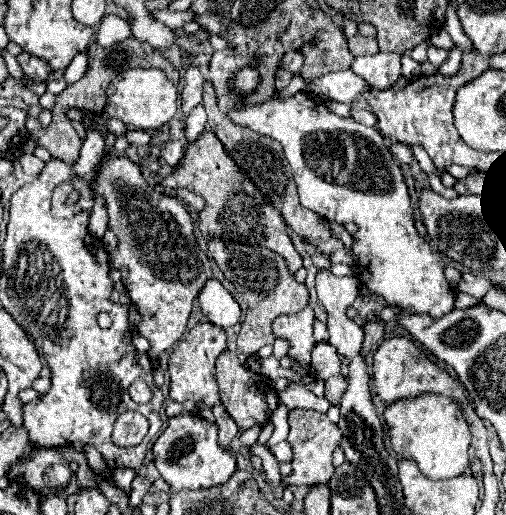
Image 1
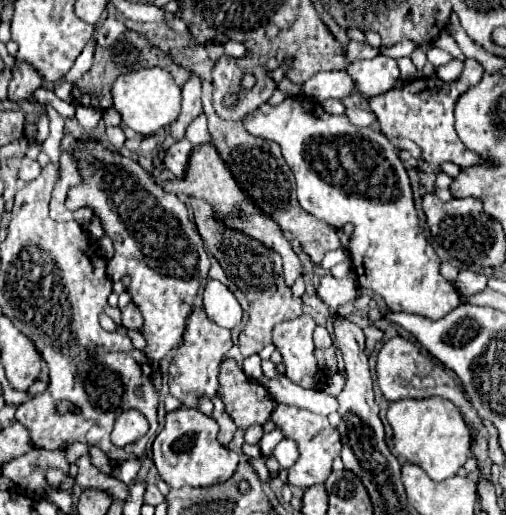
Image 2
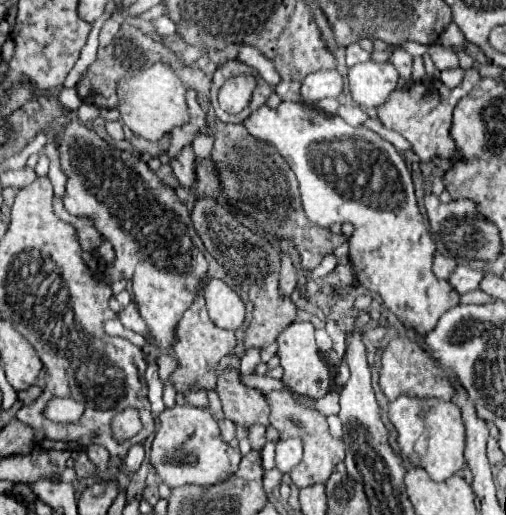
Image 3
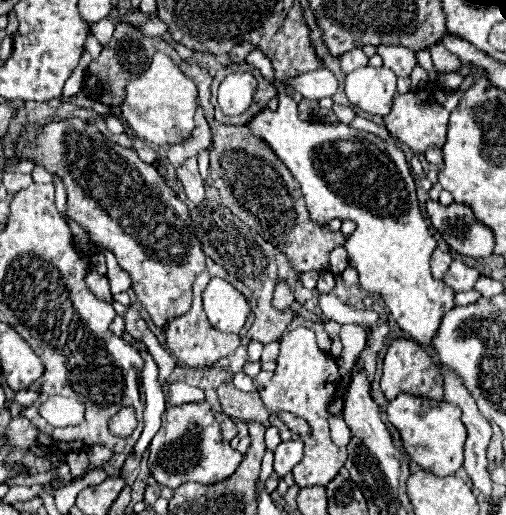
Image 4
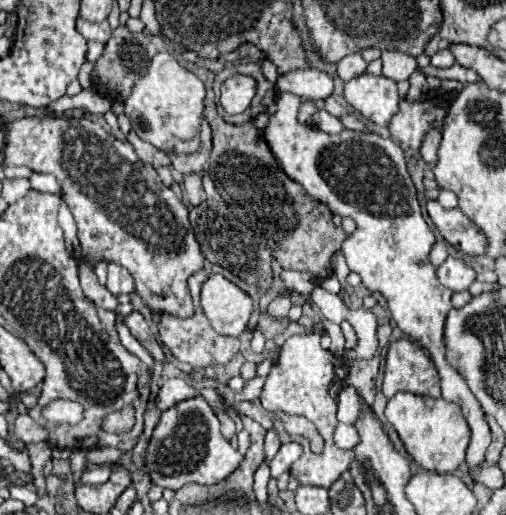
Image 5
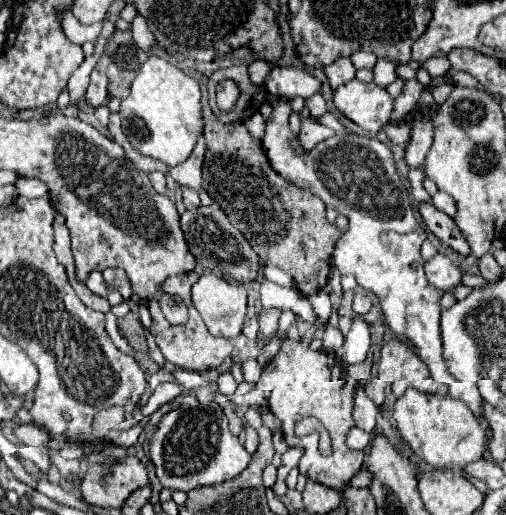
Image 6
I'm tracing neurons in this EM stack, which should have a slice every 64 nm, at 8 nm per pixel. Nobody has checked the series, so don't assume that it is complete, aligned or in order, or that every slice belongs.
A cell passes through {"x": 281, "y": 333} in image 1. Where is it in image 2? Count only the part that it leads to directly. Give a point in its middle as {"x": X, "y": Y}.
{"x": 295, "y": 339}

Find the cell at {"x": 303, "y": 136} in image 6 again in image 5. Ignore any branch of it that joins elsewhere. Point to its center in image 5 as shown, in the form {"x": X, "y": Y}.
{"x": 328, "y": 123}

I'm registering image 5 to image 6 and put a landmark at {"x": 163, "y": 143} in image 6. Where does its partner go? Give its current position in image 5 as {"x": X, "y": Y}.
{"x": 171, "y": 142}

